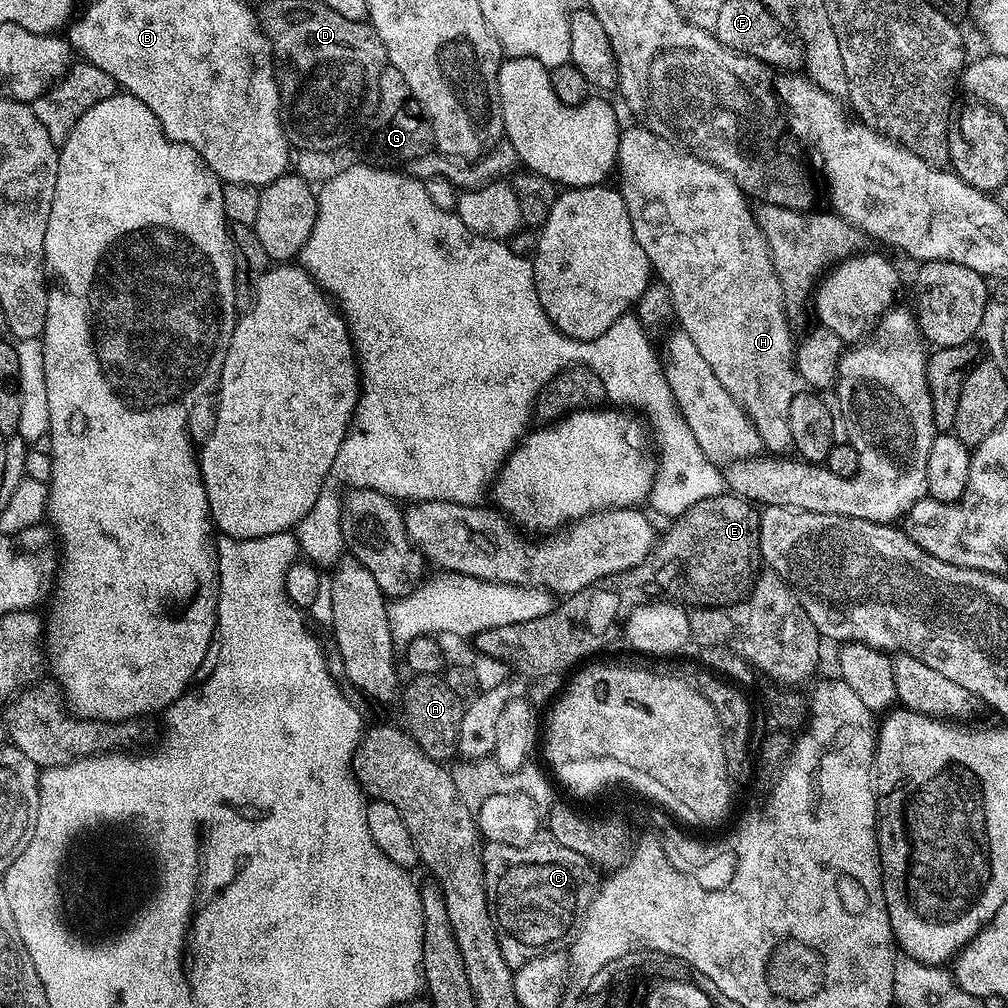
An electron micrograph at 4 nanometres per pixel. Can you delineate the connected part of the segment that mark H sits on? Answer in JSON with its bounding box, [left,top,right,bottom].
[616,126,798,454]

